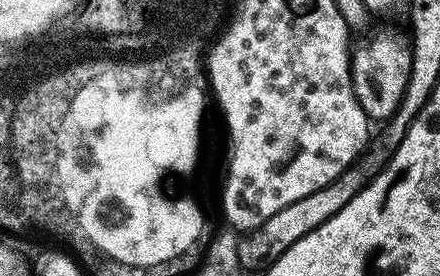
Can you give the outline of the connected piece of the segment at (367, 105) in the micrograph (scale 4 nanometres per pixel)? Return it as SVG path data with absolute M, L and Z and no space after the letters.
M382 31L375 39L353 48L350 56L350 80L354 86L356 101L371 120L389 120L406 92L410 76L411 48L398 35Z

